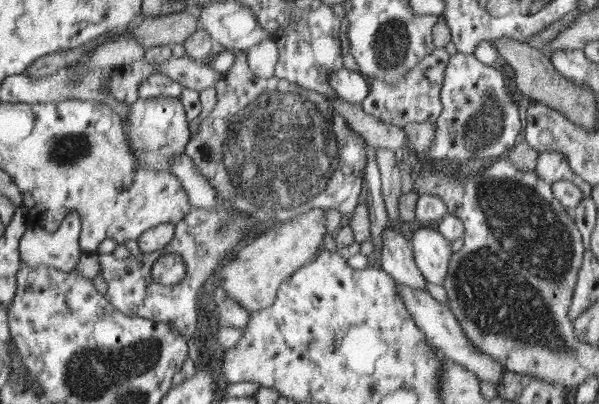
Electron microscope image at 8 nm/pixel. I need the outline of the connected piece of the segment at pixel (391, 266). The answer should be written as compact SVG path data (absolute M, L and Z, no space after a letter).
M386 224L383 234L383 255L380 268L388 272L396 283L416 289L425 288L423 272L417 267L415 252L410 245L408 229Z

